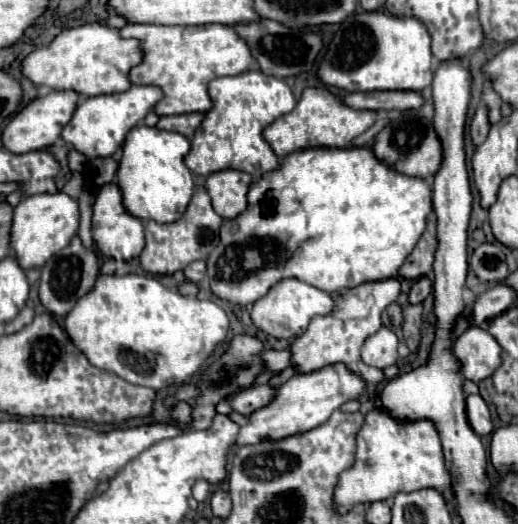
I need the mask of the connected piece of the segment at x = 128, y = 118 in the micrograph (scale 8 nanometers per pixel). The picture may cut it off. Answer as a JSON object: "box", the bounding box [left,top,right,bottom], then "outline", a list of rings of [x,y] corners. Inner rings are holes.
{"box":[61,85,163,157],"outline":[[[133,85],[129,91],[113,93],[113,95],[99,95],[83,99],[71,121],[63,127],[61,139],[69,143],[75,151],[87,157],[111,157],[125,141],[127,131],[145,119],[145,115],[153,109],[153,105],[163,97],[159,87],[141,87]]]}

